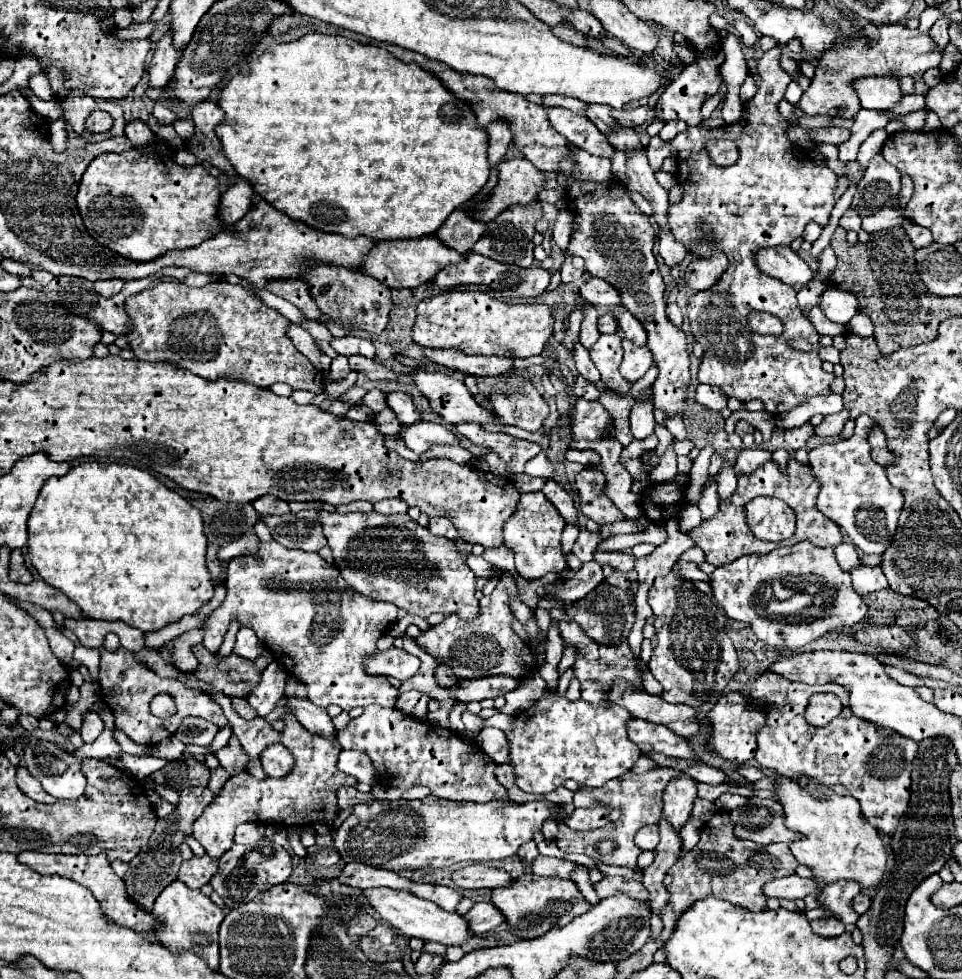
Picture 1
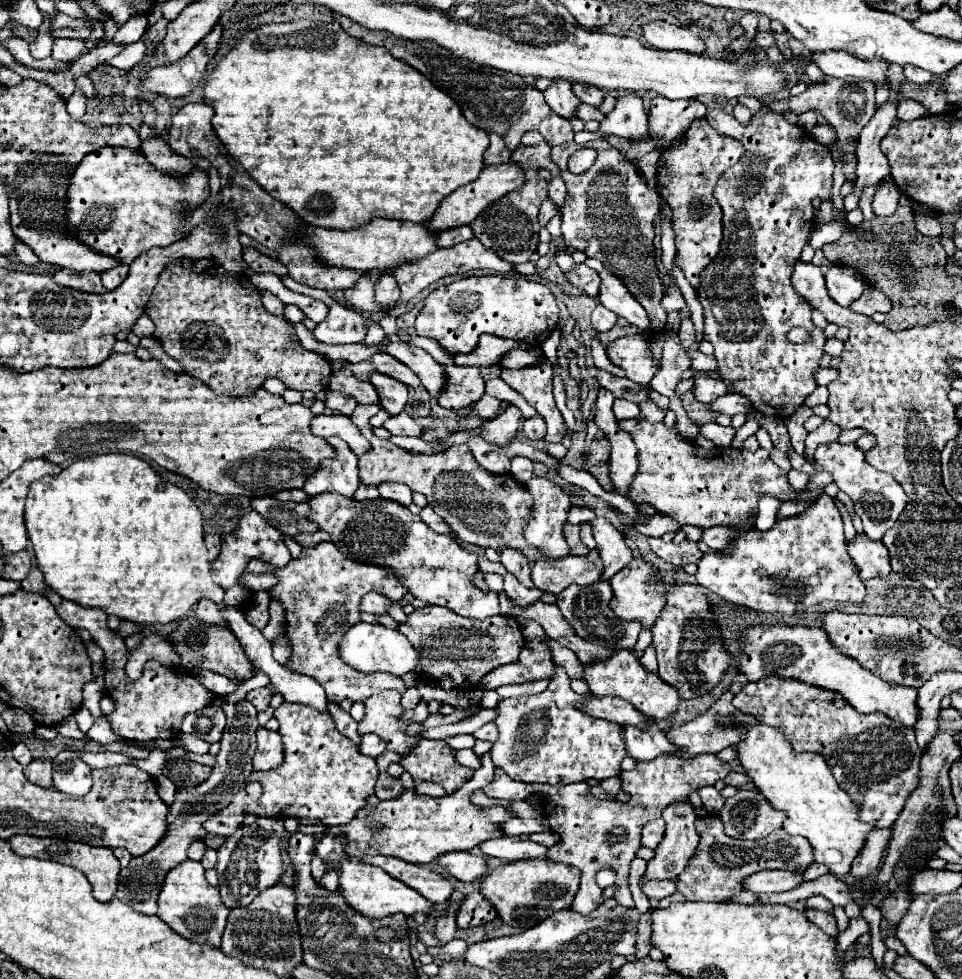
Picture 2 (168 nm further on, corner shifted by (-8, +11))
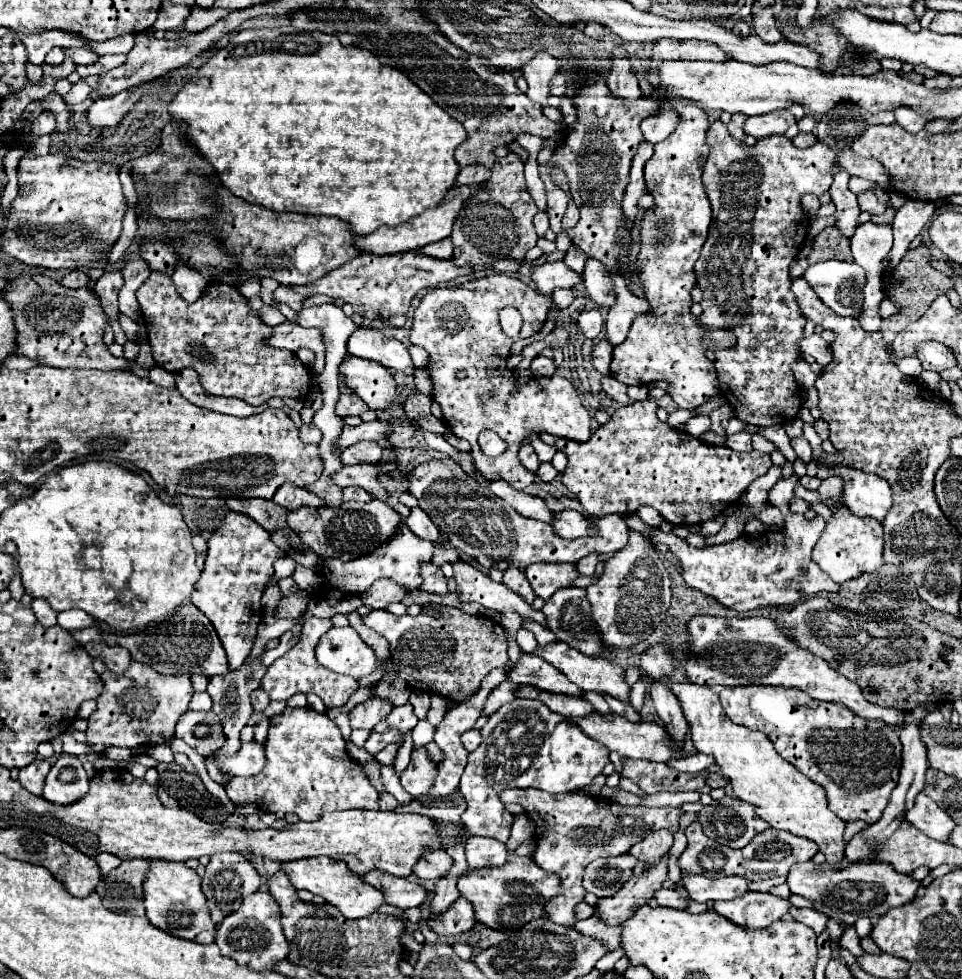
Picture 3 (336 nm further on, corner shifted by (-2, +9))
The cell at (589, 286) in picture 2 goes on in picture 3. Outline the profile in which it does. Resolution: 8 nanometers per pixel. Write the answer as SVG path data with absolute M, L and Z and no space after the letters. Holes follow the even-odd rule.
M555 261L555 263L545 263L541 267L533 267L533 281L539 287L539 291L550 299L551 306L548 315L557 320L560 311L552 300L553 291L579 287L583 283L583 275L569 269L563 261Z

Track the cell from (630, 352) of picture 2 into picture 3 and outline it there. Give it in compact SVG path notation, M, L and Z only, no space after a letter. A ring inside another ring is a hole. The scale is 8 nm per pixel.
M679 107L679 117L681 123L677 129L655 145L655 153L645 165L645 183L655 199L655 209L649 211L641 223L637 265L645 297L653 311L637 317L627 339L613 349L611 373L625 385L669 381L673 401L683 409L693 409L719 393L717 373L713 361L705 357L705 349L731 347L735 337L725 329L707 335L699 321L689 315L691 289L695 287L693 265L701 255L711 223L711 205L701 183L705 155L709 155L705 143L709 121L707 113L699 107Z

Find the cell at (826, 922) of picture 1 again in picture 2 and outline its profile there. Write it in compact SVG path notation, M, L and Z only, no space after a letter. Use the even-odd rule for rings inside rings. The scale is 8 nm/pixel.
M805 907L805 917L817 925L823 933L827 933L829 937L837 937L839 935L839 929L837 929L837 923L835 923L835 917L831 913L823 913L823 911L817 911L817 909L811 909L811 907Z

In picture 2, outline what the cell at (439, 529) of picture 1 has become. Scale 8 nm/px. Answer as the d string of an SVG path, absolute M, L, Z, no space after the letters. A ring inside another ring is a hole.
M427 505L427 507L423 507L421 509L421 513L419 513L419 517L435 531L435 533L441 533L441 535L451 535L451 527Z

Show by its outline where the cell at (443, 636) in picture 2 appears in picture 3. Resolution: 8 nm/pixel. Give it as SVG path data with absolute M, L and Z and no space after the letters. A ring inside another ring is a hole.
M435 605L435 611L437 615L421 611L417 617L371 611L363 617L363 623L389 641L399 677L405 679L409 687L443 695L449 701L463 701L479 689L479 683L491 669L509 663L505 631L497 621L483 615L467 615L457 607Z

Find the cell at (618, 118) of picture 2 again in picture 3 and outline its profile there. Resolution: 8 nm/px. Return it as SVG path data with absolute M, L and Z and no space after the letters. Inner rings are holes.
M619 47L613 51L613 65L609 71L607 87L613 95L613 99L621 99L623 103L635 101L637 97L641 97L641 87L639 87L635 73L631 71L631 65L627 61L627 53Z

